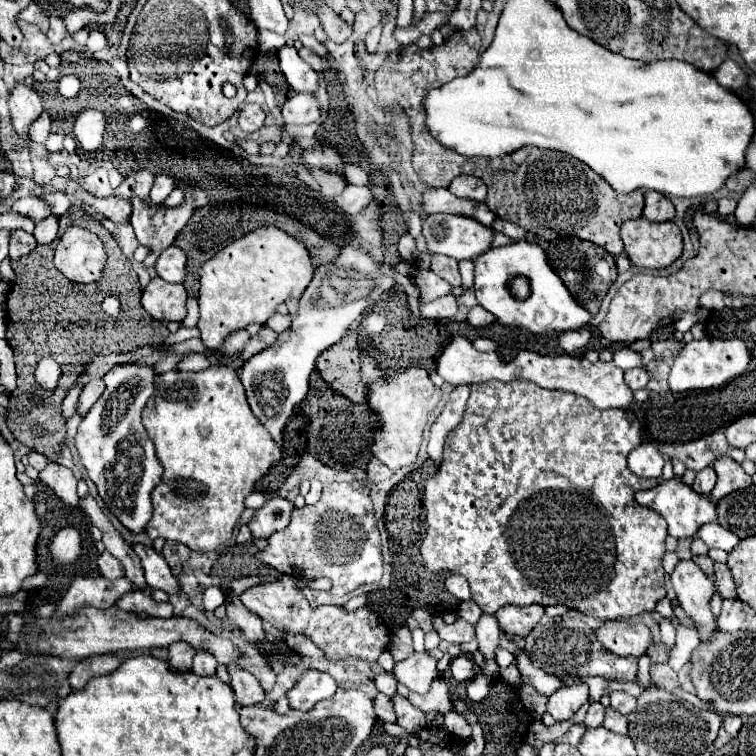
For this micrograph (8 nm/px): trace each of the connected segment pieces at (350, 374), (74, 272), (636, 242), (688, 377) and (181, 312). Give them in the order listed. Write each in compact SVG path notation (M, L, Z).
M352 333L342 337L332 349L326 349L318 357L316 369L336 393L344 395L352 403L366 401L366 389L358 375L358 347Z
M74 225L68 227L56 247L56 269L62 271L70 281L94 283L100 279L104 263L106 253L102 241L88 229Z
M644 217L622 225L624 251L632 265L664 269L682 255L682 235L676 223L652 223Z
M700 339L686 343L684 349L678 353L678 357L672 363L668 385L670 391L690 391L690 389L710 389L710 387L720 387L722 383L742 375L750 363L750 353L740 339Z
M154 277L142 291L142 305L158 321L182 323L186 317L186 289L180 283Z

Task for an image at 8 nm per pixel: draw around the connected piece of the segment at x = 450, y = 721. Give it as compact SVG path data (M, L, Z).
M449 711L444 714L444 726L455 736L469 738L472 736L472 729L464 717Z

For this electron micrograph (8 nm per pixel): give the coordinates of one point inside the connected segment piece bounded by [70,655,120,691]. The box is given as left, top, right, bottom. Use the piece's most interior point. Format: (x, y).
(92, 667)

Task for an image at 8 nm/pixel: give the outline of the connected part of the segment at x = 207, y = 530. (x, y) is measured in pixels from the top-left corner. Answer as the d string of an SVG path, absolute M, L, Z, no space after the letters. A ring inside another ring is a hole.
M210 365L206 371L184 373L168 371L156 377L156 395L146 403L142 411L142 423L150 441L154 443L156 457L164 467L160 485L152 491L154 513L146 525L150 539L164 537L188 545L194 551L214 551L224 545L244 511L244 499L254 491L254 485L260 477L266 475L272 463L282 455L280 445L270 437L260 421L256 421L244 387L234 369L224 365Z

